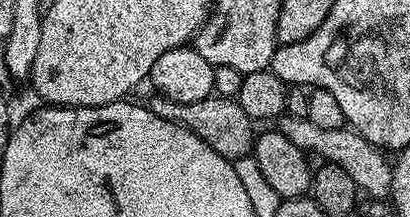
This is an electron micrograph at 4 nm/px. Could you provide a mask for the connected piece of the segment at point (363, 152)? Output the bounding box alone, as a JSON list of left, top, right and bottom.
[277,114,393,200]

